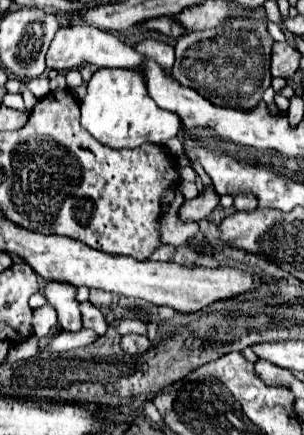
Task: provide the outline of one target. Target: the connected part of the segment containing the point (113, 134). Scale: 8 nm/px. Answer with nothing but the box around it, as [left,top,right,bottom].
[80,70,180,148]

